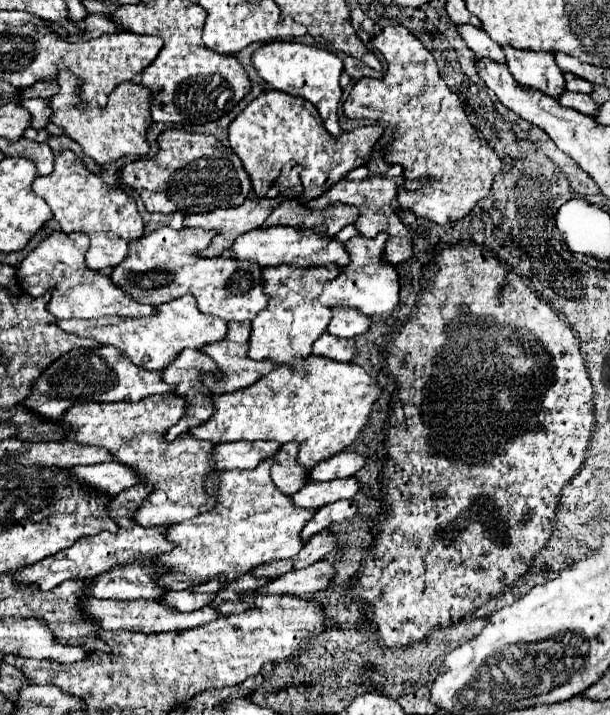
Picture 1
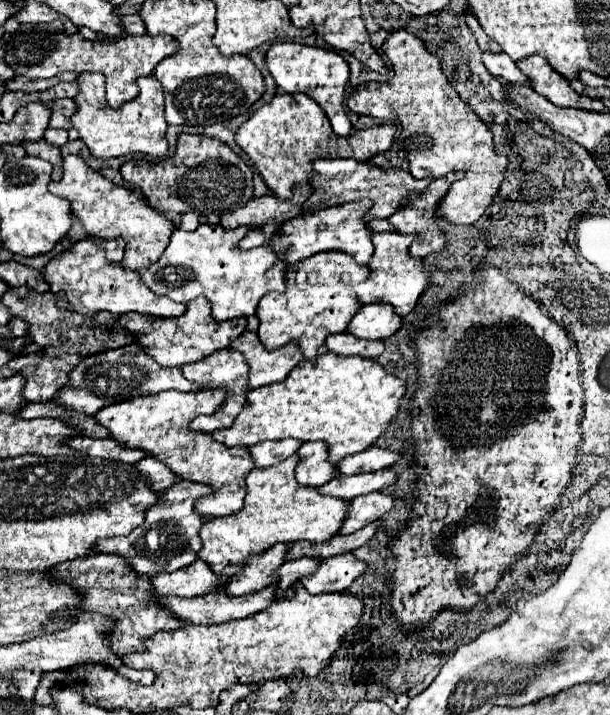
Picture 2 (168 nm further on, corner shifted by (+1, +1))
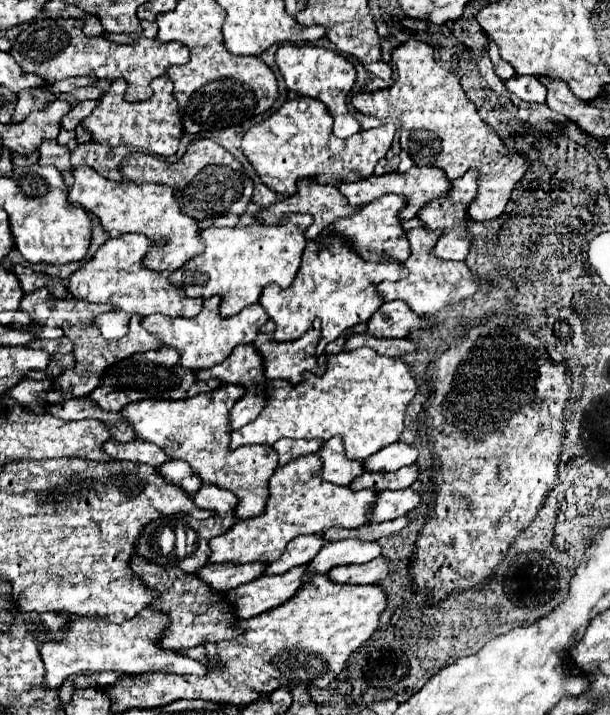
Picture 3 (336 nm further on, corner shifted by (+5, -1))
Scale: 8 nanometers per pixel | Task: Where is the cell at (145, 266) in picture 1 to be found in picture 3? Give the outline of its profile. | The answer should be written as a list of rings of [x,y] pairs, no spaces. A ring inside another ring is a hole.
[[[297,214],[283,224],[267,226],[253,224],[247,228],[207,228],[201,232],[205,242],[205,254],[189,260],[179,270],[171,272],[169,278],[173,284],[185,288],[185,294],[191,298],[211,298],[221,296],[221,314],[233,316],[243,308],[255,304],[269,282],[279,282],[281,288],[287,288],[301,264],[301,254],[307,244],[305,230],[311,226],[311,214]]]

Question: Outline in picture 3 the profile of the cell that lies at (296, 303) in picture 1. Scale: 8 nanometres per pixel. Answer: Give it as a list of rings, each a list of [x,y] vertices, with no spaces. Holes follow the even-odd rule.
[[[335,234],[335,238],[327,238],[327,242],[313,238],[307,242],[303,262],[293,284],[287,290],[267,284],[259,302],[269,318],[277,324],[273,334],[277,342],[297,340],[309,330],[315,318],[321,318],[323,338],[319,344],[327,346],[329,342],[337,340],[343,330],[359,322],[367,322],[367,318],[379,310],[385,300],[377,294],[377,284],[383,280],[399,280],[407,274],[409,272],[401,262],[367,262],[359,258],[359,254],[355,254],[355,250],[351,250],[351,246],[347,246],[339,234]]]

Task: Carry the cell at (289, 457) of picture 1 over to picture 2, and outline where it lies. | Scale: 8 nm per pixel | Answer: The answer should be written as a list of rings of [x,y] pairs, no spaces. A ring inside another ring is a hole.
[[[303,442],[299,448],[299,464],[295,468],[297,484],[317,488],[335,476],[335,464],[327,460],[327,446],[321,442]]]

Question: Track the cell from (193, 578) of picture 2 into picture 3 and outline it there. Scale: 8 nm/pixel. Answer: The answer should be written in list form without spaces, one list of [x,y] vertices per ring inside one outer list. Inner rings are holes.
[[[249,562],[249,564],[207,564],[199,570],[199,578],[205,580],[213,590],[225,592],[235,586],[241,586],[243,582],[253,582],[255,578],[265,574],[267,564],[265,562]]]

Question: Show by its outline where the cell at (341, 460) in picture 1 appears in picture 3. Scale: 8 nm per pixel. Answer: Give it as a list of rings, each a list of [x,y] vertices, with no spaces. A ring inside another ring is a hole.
[[[395,442],[391,446],[385,446],[377,454],[365,460],[365,468],[369,472],[395,472],[403,466],[409,466],[417,462],[419,450],[415,446],[409,446],[405,442]]]

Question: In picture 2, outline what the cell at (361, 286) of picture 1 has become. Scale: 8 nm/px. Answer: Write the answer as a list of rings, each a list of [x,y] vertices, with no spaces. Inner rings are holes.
[[[395,232],[373,234],[371,240],[373,240],[375,250],[373,250],[371,260],[367,262],[369,276],[359,286],[355,286],[355,294],[361,304],[387,302],[395,308],[395,312],[399,312],[399,316],[405,316],[415,308],[415,302],[421,296],[421,292],[427,288],[427,284],[433,282],[433,284],[443,286],[443,276],[435,268],[425,266],[421,260],[411,258],[407,254],[407,248],[413,242],[413,238],[415,238],[413,234],[403,236],[403,234],[395,234]]]

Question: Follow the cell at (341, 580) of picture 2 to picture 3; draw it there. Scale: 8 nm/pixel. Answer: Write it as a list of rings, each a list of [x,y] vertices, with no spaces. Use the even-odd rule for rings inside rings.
[[[379,556],[373,562],[335,566],[329,570],[329,578],[339,584],[375,584],[379,580],[385,580],[387,574],[389,574],[389,560],[385,556]]]

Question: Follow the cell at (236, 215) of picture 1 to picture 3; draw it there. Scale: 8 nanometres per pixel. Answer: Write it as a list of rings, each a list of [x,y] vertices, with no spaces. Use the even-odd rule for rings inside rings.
[[[305,178],[301,182],[301,194],[295,194],[287,200],[273,204],[271,208],[261,210],[259,220],[265,224],[279,224],[287,214],[295,214],[295,212],[301,214],[311,212],[315,222],[309,226],[307,238],[315,238],[317,234],[321,234],[321,230],[325,230],[335,220],[349,216],[353,208],[349,206],[347,198],[339,192],[337,186],[327,186],[311,178]]]

